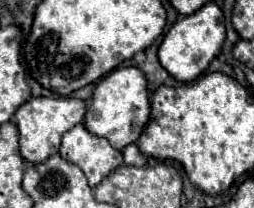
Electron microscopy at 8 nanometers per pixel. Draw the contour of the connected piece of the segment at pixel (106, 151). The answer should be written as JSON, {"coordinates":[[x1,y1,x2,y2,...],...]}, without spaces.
{"coordinates":[[77,124,63,134,59,154,63,160,83,170,91,188,95,188,111,170,123,164,121,152,115,150,105,138,87,132,83,124]]}

